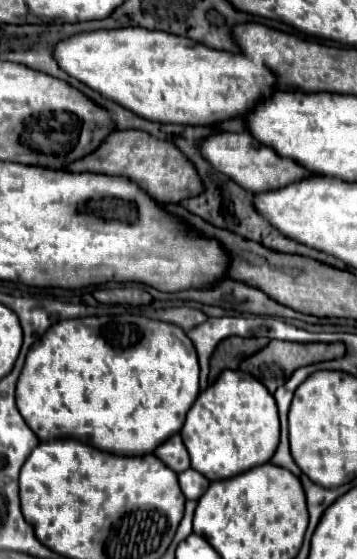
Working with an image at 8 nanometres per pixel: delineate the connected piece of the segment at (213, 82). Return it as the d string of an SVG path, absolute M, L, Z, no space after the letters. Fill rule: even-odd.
M141 27L77 33L61 39L51 53L69 77L157 123L211 125L245 115L263 95L273 91L273 75L257 59L215 51L187 37Z

